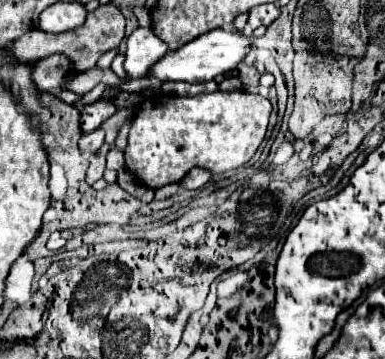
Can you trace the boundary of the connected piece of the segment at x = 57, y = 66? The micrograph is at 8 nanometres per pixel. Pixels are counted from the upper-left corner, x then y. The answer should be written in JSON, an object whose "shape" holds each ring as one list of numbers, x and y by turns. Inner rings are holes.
{"shape":[[52,55,32,65,32,81,34,87,40,91,62,89,68,75,70,75,70,61,64,55]]}

